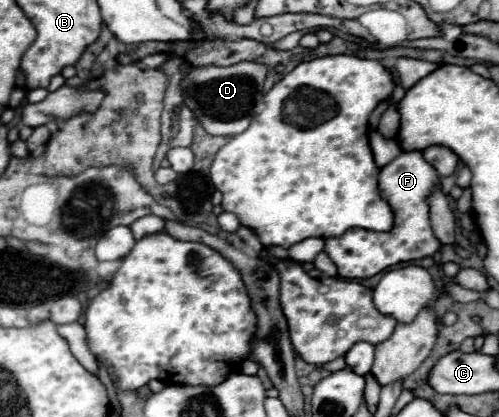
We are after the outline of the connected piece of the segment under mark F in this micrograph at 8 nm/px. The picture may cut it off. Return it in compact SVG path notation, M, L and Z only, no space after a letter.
M421 151L399 153L389 165L385 165L379 173L379 191L381 197L389 203L395 213L391 231L367 231L353 229L341 237L325 241L325 253L339 269L339 277L343 279L369 279L381 273L387 267L397 263L409 263L425 257L433 257L433 229L429 219L429 195L435 191L439 183L437 171L429 163L425 163Z

